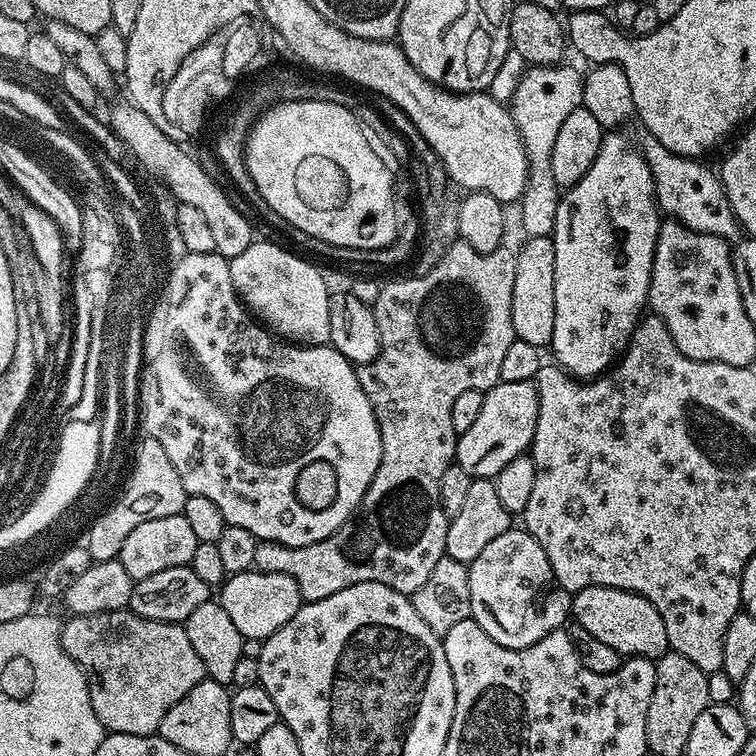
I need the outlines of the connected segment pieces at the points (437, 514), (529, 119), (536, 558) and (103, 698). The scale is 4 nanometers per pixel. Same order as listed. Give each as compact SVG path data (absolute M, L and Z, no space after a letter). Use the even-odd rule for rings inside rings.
M464 243L464 280L471 281L475 285L476 292L480 296L480 304L478 306L466 306L460 308L462 304L458 304L460 314L450 312L448 308L442 308L442 304L438 304L440 312L436 312L436 304L426 304L423 293L418 294L418 299L412 303L412 308L404 308L404 312L396 312L396 320L380 320L378 326L378 334L380 335L380 353L375 356L368 364L359 365L358 375L360 385L366 394L366 398L370 398L370 406L374 410L374 418L378 422L378 430L382 438L382 458L378 470L374 474L374 478L370 482L370 486L366 490L366 494L360 499L360 504L352 513L352 519L346 521L343 526L334 534L330 534L322 542L314 542L310 546L286 546L285 544L270 544L267 542L257 543L256 553L254 554L254 568L257 572L269 572L270 574L286 574L290 578L294 578L294 582L298 582L298 590L300 591L301 601L321 600L322 598L330 598L330 594L338 594L338 590L346 590L355 584L362 582L378 582L390 586L395 592L411 594L417 592L426 582L426 578L430 578L430 574L434 570L434 566L438 566L438 562L445 556L445 548L447 546L447 530L450 518L443 510L443 504L440 501L440 483L442 476L450 467L456 458L456 442L458 439L458 427L452 421L452 411L456 408L456 403L463 398L467 392L477 392L483 394L494 385L501 383L500 371L502 370L502 362L506 359L506 352L510 350L510 346L515 342L516 331L514 330L514 322L512 321L512 291L514 290L514 270L516 269L515 259L511 255L507 256L504 250L491 252L488 256L482 256L473 250L470 245Z
M564 62L555 66L532 66L527 71L517 82L510 103L512 122L520 136L525 161L528 163L528 181L518 201L520 224L524 227L525 237L551 236L562 199L562 190L554 182L554 142L558 142L558 132L562 130L566 118L570 118L570 114L583 105L585 77L578 69L567 68Z
M513 526L498 534L468 564L468 574L471 619L502 646L531 648L546 634L563 629L564 619L569 619L569 593L557 584L546 550L527 530Z
M131 610L69 615L67 619L60 629L60 645L87 676L94 714L98 714L98 722L109 733L121 732L134 736L159 733L160 723L169 710L206 679L202 658L198 658L194 646L190 646L190 638L186 638L186 630L180 624L147 620Z

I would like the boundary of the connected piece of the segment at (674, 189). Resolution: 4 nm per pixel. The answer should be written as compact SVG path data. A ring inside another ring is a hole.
M647 129L643 131L642 138L640 150L651 170L657 205L665 215L674 217L696 232L722 237L732 244L743 238L743 229L729 206L723 184L713 171L711 173L704 168L697 159L676 155L666 150L658 142L658 138Z

